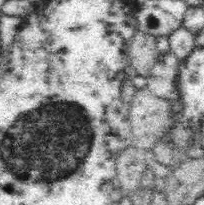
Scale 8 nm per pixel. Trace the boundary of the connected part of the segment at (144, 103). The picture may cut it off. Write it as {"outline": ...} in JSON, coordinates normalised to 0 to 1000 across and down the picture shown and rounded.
{"outline":[[[716,424],[672,434],[642,502],[637,712],[716,737],[789,698],[838,620],[838,541],[853,532],[868,512],[740,459]]]}

